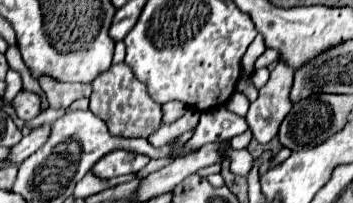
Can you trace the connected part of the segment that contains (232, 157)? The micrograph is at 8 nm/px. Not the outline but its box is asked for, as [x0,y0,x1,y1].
[221,147,253,177]

